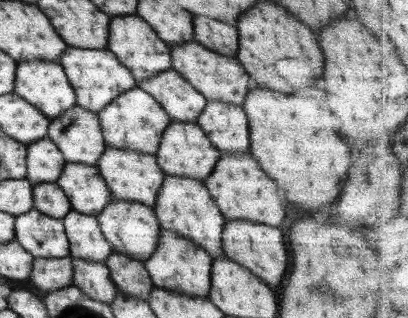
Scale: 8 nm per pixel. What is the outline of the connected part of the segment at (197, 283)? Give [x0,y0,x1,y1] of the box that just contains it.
[143,229,211,297]

